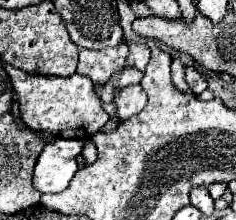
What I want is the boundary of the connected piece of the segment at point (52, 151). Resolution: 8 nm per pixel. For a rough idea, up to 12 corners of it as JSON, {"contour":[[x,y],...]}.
{"contour":[[56,138],[34,168],[36,190],[62,192],[84,140]]}

